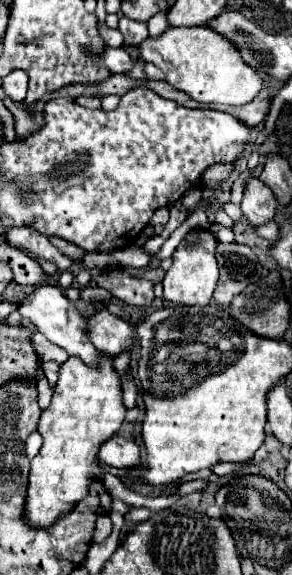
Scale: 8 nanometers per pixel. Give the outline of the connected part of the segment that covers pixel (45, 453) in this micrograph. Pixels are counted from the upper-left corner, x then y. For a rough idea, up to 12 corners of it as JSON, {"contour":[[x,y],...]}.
{"contour":[[113,356],[61,364],[25,520],[47,528],[99,478],[125,420]]}

